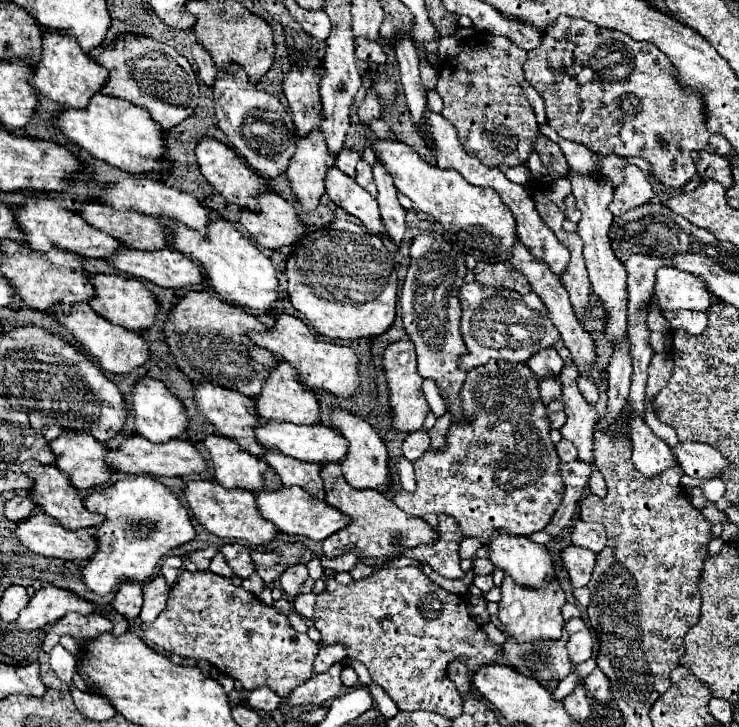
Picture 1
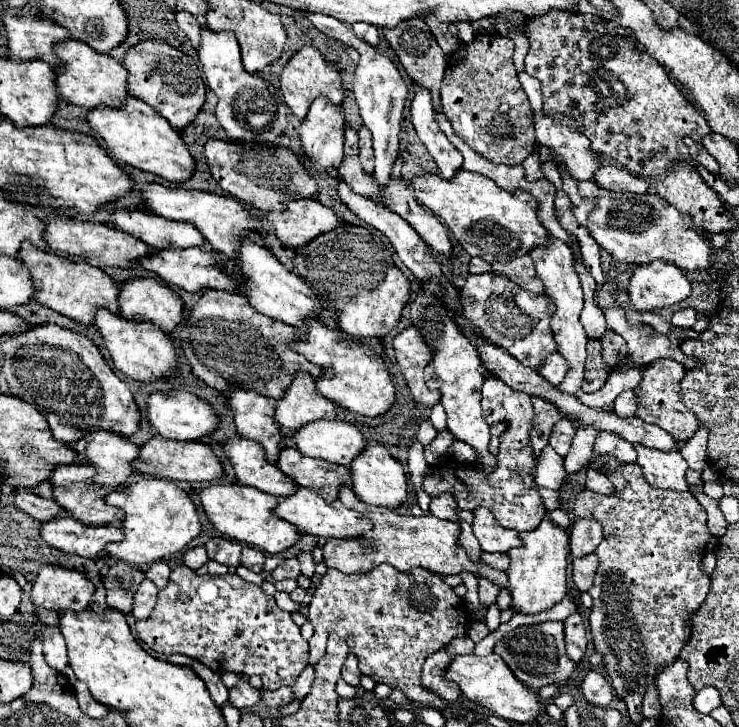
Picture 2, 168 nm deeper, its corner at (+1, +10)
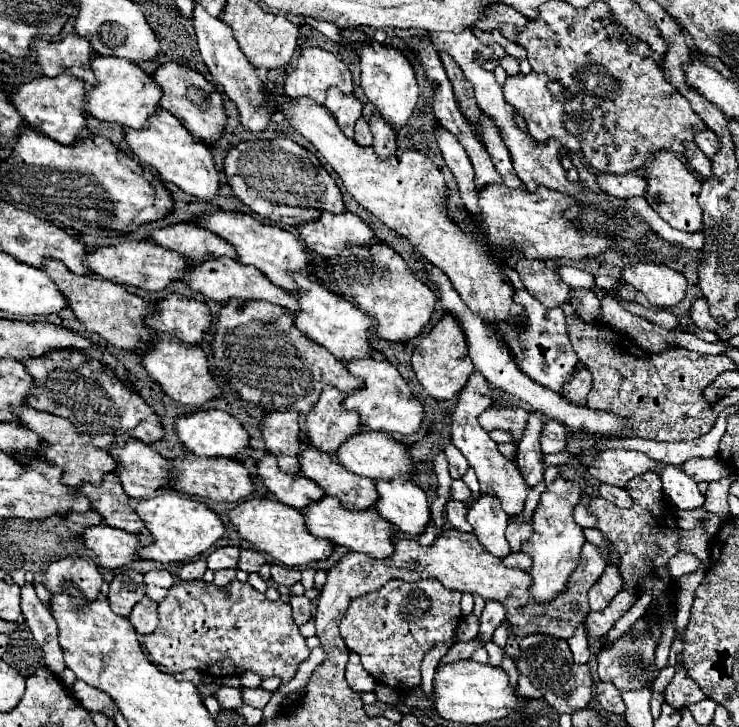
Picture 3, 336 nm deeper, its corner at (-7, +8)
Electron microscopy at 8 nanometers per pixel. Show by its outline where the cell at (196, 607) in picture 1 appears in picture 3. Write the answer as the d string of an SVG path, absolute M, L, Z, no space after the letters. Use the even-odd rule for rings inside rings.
M195 580L193 584L175 584L169 590L167 598L159 604L157 616L159 616L157 628L151 634L143 636L141 642L145 650L151 654L151 658L159 666L163 666L163 670L169 674L185 672L189 668L195 668L201 674L209 674L215 678L255 672L261 678L279 676L283 684L287 684L295 676L299 664L309 656L305 638L301 636L295 620L291 618L289 604L281 600L277 602L267 600L265 594L259 594L247 582L235 580L225 588L217 588L215 584L207 584L203 580Z

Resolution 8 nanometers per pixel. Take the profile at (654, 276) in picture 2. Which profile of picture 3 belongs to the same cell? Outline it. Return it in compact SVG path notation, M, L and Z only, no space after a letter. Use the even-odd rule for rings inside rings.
M639 262L625 266L621 278L635 290L643 292L647 300L655 306L675 306L683 300L687 282L681 272L657 262Z

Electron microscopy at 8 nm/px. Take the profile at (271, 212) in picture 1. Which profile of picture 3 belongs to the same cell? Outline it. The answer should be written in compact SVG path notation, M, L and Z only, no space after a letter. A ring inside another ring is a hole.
M323 212L317 222L307 222L299 228L307 248L325 256L345 256L347 246L365 246L377 242L371 226L367 226L357 214Z

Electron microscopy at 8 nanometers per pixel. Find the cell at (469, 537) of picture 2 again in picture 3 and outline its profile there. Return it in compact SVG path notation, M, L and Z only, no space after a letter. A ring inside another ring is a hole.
M471 498L467 502L455 502L455 504L447 504L445 506L445 512L447 512L447 520L457 528L457 530L463 530L463 532L471 532L467 520L465 520L465 514L471 506Z

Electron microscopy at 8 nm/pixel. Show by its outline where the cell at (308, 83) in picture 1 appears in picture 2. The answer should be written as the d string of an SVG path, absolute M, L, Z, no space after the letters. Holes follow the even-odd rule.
M301 48L287 62L287 66L281 72L281 94L283 94L285 104L293 110L293 114L299 120L305 118L305 114L307 114L307 110L315 98L324 95L330 103L339 105L344 97L341 78L337 74L337 70L327 64L327 60L321 56L321 52L317 48Z

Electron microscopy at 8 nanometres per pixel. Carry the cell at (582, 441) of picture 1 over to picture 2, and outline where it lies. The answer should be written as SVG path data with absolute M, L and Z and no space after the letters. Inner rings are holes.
M549 236L549 246L539 246L537 250L531 250L529 256L535 262L537 276L543 280L547 294L555 302L555 314L553 314L551 330L553 330L553 336L557 342L557 352L567 360L567 366L569 366L569 374L565 374L561 386L557 386L557 388L561 392L577 396L577 392L581 392L583 368L585 368L585 344L589 338L587 338L587 334L581 326L581 320L579 320L579 314L583 310L583 290L581 290L579 276L573 268L573 252L571 252L567 242L555 238L555 236Z

